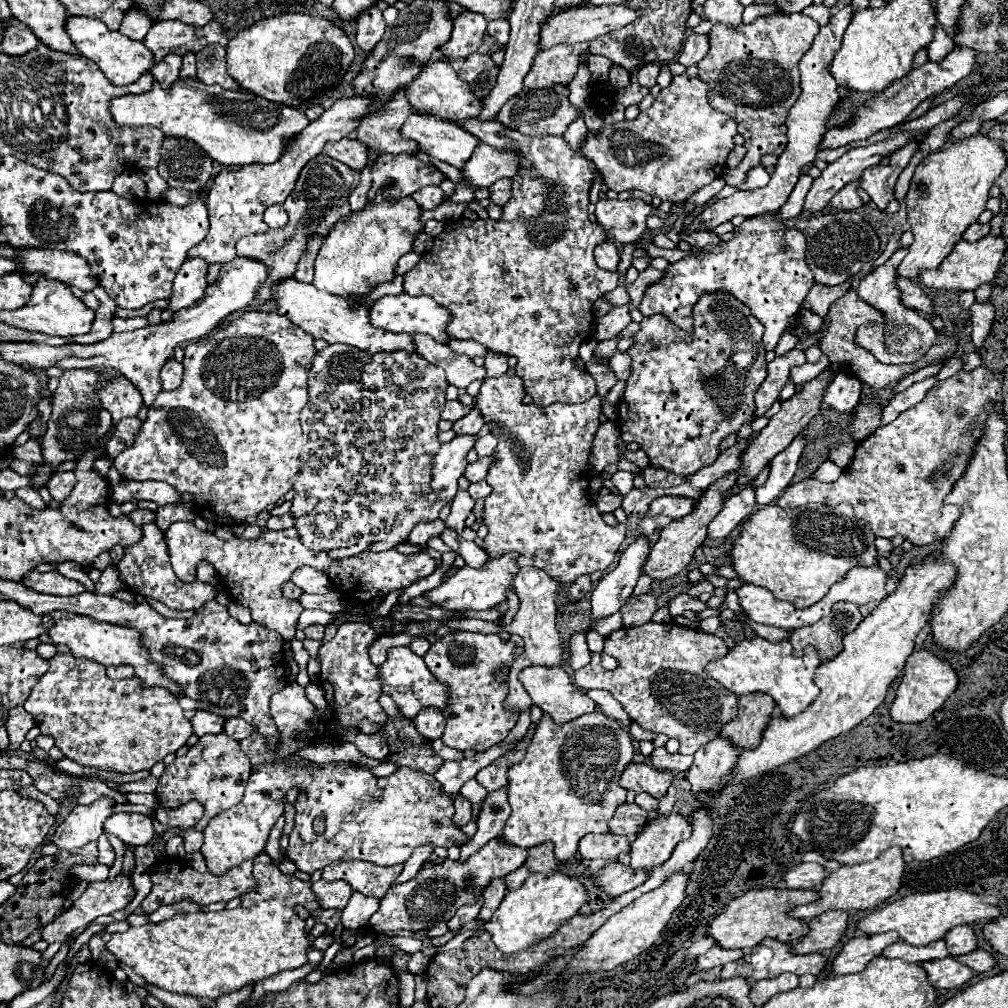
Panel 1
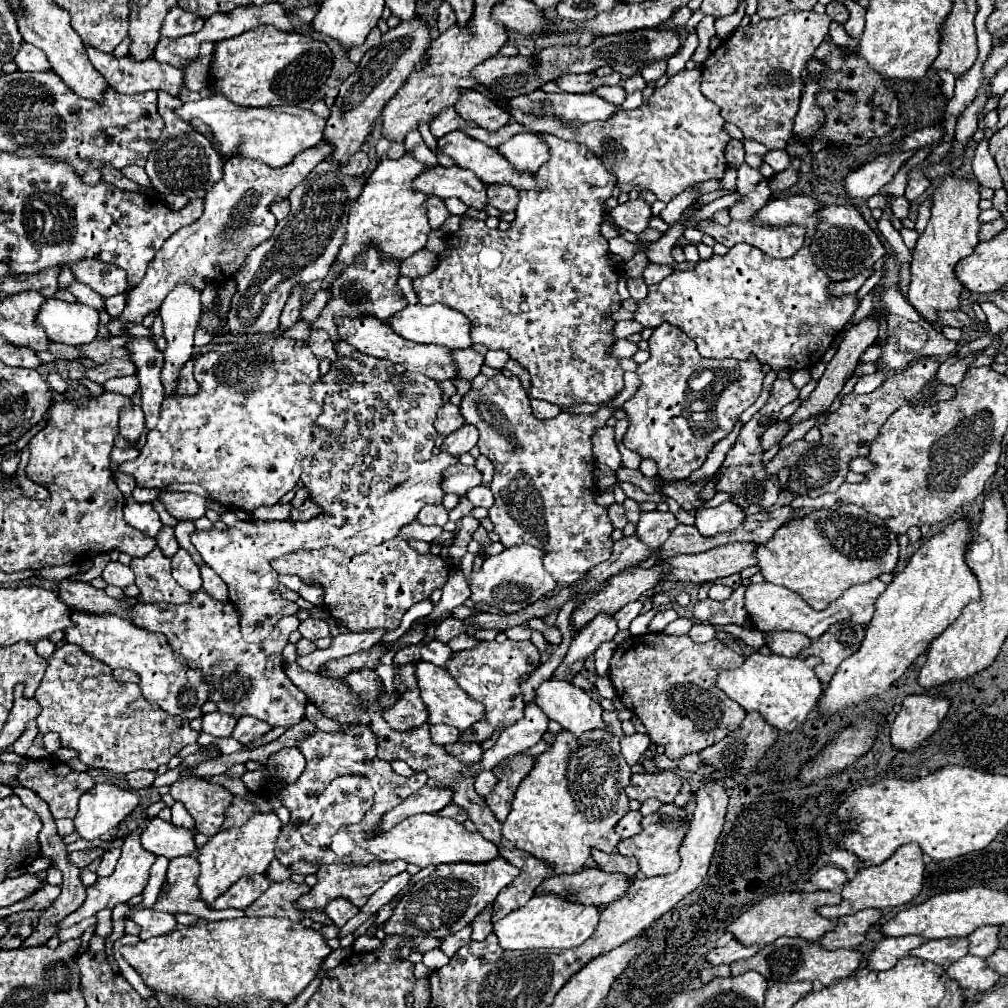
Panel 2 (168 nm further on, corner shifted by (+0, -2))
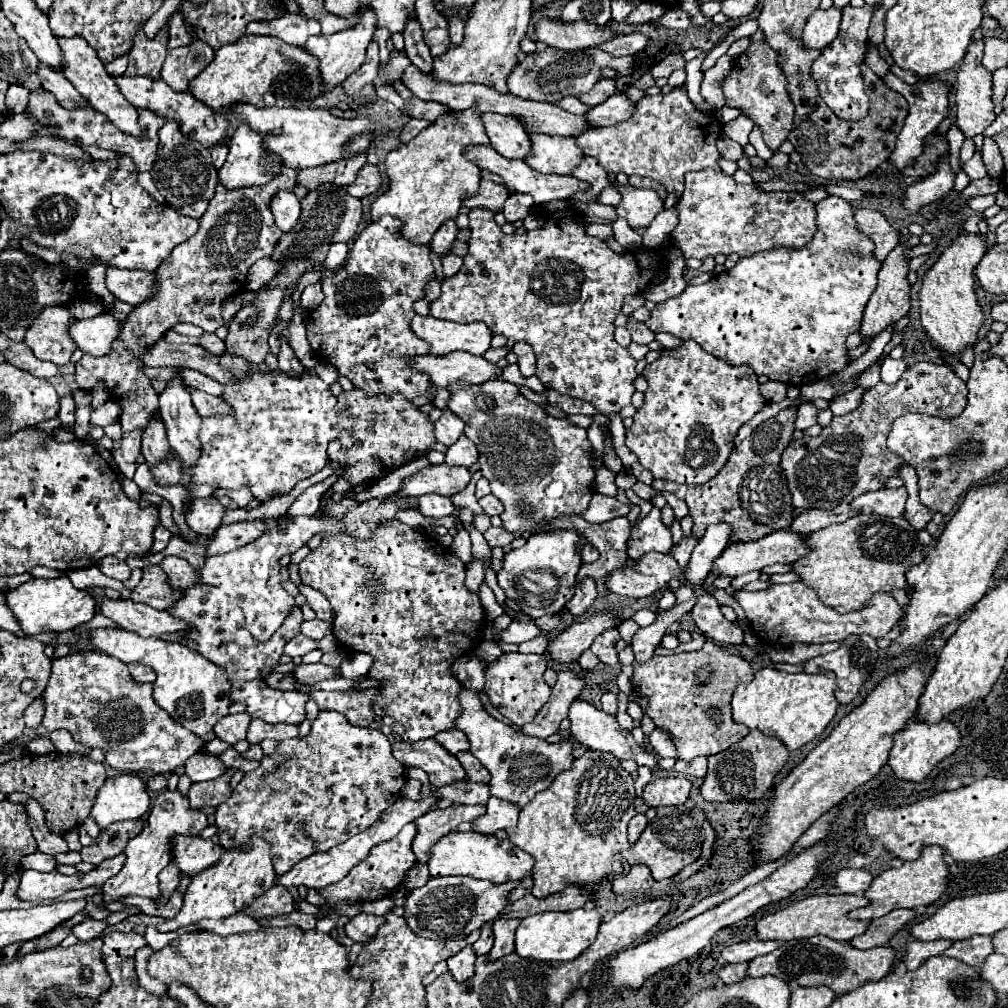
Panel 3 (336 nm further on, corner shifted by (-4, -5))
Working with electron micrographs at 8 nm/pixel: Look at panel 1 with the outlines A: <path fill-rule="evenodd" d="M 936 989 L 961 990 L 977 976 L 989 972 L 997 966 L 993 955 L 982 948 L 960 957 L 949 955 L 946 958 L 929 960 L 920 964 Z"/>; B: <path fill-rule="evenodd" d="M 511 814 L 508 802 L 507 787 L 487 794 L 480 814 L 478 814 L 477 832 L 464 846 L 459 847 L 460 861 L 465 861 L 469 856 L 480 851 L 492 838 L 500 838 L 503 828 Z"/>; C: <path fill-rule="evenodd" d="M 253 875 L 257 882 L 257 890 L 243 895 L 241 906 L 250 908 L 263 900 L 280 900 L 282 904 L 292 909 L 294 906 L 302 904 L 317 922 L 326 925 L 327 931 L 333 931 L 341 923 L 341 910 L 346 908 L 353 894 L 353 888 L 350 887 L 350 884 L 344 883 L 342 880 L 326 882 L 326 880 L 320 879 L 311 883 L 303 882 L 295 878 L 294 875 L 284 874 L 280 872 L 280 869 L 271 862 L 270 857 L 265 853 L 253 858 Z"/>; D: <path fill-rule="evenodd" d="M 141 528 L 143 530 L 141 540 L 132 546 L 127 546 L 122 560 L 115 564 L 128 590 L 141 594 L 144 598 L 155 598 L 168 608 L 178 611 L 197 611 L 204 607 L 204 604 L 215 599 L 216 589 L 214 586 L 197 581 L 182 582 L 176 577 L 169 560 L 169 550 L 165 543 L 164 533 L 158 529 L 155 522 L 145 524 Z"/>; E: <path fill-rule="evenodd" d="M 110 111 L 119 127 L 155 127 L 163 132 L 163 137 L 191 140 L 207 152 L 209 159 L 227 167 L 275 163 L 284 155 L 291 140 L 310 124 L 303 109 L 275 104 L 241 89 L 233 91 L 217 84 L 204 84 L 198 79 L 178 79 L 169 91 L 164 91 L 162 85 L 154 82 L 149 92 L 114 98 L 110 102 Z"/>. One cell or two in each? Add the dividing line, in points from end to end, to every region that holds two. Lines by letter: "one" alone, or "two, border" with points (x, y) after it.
A: two, border (956, 959), (965, 963), (977, 973)
B: one
C: two, border (312, 883), (311, 889), (316, 902), (321, 907), (338, 909), (340, 911)
D: one
E: one

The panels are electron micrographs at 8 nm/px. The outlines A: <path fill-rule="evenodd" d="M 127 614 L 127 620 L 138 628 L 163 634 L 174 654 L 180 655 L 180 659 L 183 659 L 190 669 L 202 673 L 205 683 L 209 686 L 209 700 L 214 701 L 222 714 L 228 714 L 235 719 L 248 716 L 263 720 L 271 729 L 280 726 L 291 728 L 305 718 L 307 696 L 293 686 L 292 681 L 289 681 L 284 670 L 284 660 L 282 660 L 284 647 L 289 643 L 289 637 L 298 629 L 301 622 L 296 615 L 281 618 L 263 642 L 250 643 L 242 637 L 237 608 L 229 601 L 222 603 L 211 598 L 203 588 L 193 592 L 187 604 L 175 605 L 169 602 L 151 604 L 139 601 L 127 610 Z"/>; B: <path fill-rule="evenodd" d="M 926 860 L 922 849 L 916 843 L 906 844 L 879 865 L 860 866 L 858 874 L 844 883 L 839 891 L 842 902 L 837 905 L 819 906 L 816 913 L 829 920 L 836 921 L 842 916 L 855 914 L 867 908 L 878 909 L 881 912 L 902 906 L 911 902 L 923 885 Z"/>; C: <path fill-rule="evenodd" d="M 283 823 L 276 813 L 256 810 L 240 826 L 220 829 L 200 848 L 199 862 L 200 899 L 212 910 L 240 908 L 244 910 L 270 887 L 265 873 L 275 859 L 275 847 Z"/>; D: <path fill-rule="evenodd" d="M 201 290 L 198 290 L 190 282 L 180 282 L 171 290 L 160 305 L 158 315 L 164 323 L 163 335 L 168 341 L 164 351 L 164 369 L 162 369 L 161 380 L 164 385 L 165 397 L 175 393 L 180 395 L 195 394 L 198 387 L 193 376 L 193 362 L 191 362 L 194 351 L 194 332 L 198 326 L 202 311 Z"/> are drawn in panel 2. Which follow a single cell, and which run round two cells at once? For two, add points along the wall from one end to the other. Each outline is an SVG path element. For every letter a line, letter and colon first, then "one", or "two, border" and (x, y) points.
A: one
B: one
C: two, border (264, 873), (252, 872), (248, 875), (243, 875), (207, 904)
D: two, border (190, 361), (188, 360), (178, 371), (175, 379), (175, 392)

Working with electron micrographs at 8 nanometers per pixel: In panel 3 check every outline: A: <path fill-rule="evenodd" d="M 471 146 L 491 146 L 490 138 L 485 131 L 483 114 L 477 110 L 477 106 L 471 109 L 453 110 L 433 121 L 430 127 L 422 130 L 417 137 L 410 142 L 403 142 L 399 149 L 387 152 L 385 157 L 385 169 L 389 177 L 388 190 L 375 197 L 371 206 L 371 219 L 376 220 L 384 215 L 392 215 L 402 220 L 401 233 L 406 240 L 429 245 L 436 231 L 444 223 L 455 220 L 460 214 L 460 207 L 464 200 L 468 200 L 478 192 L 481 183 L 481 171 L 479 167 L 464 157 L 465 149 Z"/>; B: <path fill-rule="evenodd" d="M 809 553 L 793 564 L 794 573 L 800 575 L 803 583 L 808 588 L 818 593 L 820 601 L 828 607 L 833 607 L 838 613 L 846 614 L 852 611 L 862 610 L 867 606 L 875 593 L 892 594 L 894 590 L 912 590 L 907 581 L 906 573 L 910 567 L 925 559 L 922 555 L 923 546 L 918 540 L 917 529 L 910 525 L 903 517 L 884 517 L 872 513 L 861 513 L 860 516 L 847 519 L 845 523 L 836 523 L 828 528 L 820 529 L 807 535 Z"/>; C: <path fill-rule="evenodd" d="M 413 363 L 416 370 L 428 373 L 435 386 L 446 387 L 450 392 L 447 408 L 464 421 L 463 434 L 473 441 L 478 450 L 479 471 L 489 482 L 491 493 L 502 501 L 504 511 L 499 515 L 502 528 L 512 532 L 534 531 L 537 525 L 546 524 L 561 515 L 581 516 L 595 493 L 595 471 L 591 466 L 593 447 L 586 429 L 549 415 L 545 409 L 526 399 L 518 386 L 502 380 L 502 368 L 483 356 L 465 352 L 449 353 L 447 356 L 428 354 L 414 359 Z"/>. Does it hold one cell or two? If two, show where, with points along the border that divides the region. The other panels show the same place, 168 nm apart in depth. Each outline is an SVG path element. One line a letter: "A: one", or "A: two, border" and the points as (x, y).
A: one
B: one
C: two, border (501, 380), (491, 379), (478, 383), (461, 380), (452, 381), (446, 387)

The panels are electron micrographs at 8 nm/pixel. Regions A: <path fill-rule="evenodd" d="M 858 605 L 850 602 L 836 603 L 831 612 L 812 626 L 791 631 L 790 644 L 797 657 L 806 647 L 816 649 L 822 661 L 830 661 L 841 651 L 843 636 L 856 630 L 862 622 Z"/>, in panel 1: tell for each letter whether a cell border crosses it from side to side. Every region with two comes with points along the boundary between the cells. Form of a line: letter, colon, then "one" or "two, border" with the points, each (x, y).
A: one

